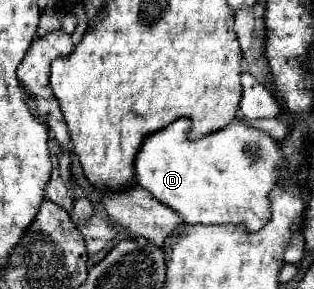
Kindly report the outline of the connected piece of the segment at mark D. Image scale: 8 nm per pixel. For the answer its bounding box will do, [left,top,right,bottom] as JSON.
[135,119,285,233]

